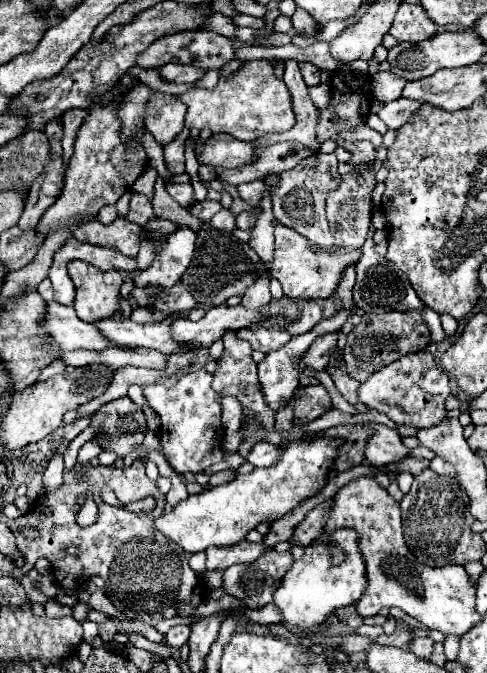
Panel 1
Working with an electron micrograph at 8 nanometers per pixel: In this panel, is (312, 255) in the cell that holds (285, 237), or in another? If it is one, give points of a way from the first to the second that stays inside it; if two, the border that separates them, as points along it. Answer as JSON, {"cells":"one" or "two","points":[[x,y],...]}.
{"cells":"one","points":[[298,248]]}

